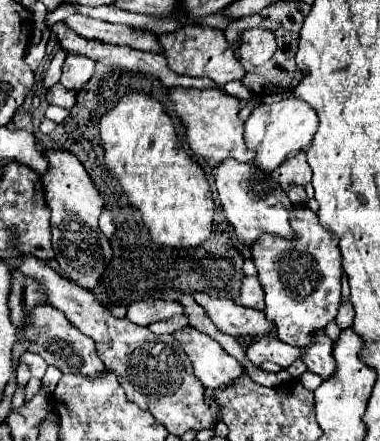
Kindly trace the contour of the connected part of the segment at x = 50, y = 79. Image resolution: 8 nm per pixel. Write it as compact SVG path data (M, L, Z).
M61 48L52 59L43 81L43 84L47 89L59 82L62 73L62 65L65 60L66 54L67 51Z

